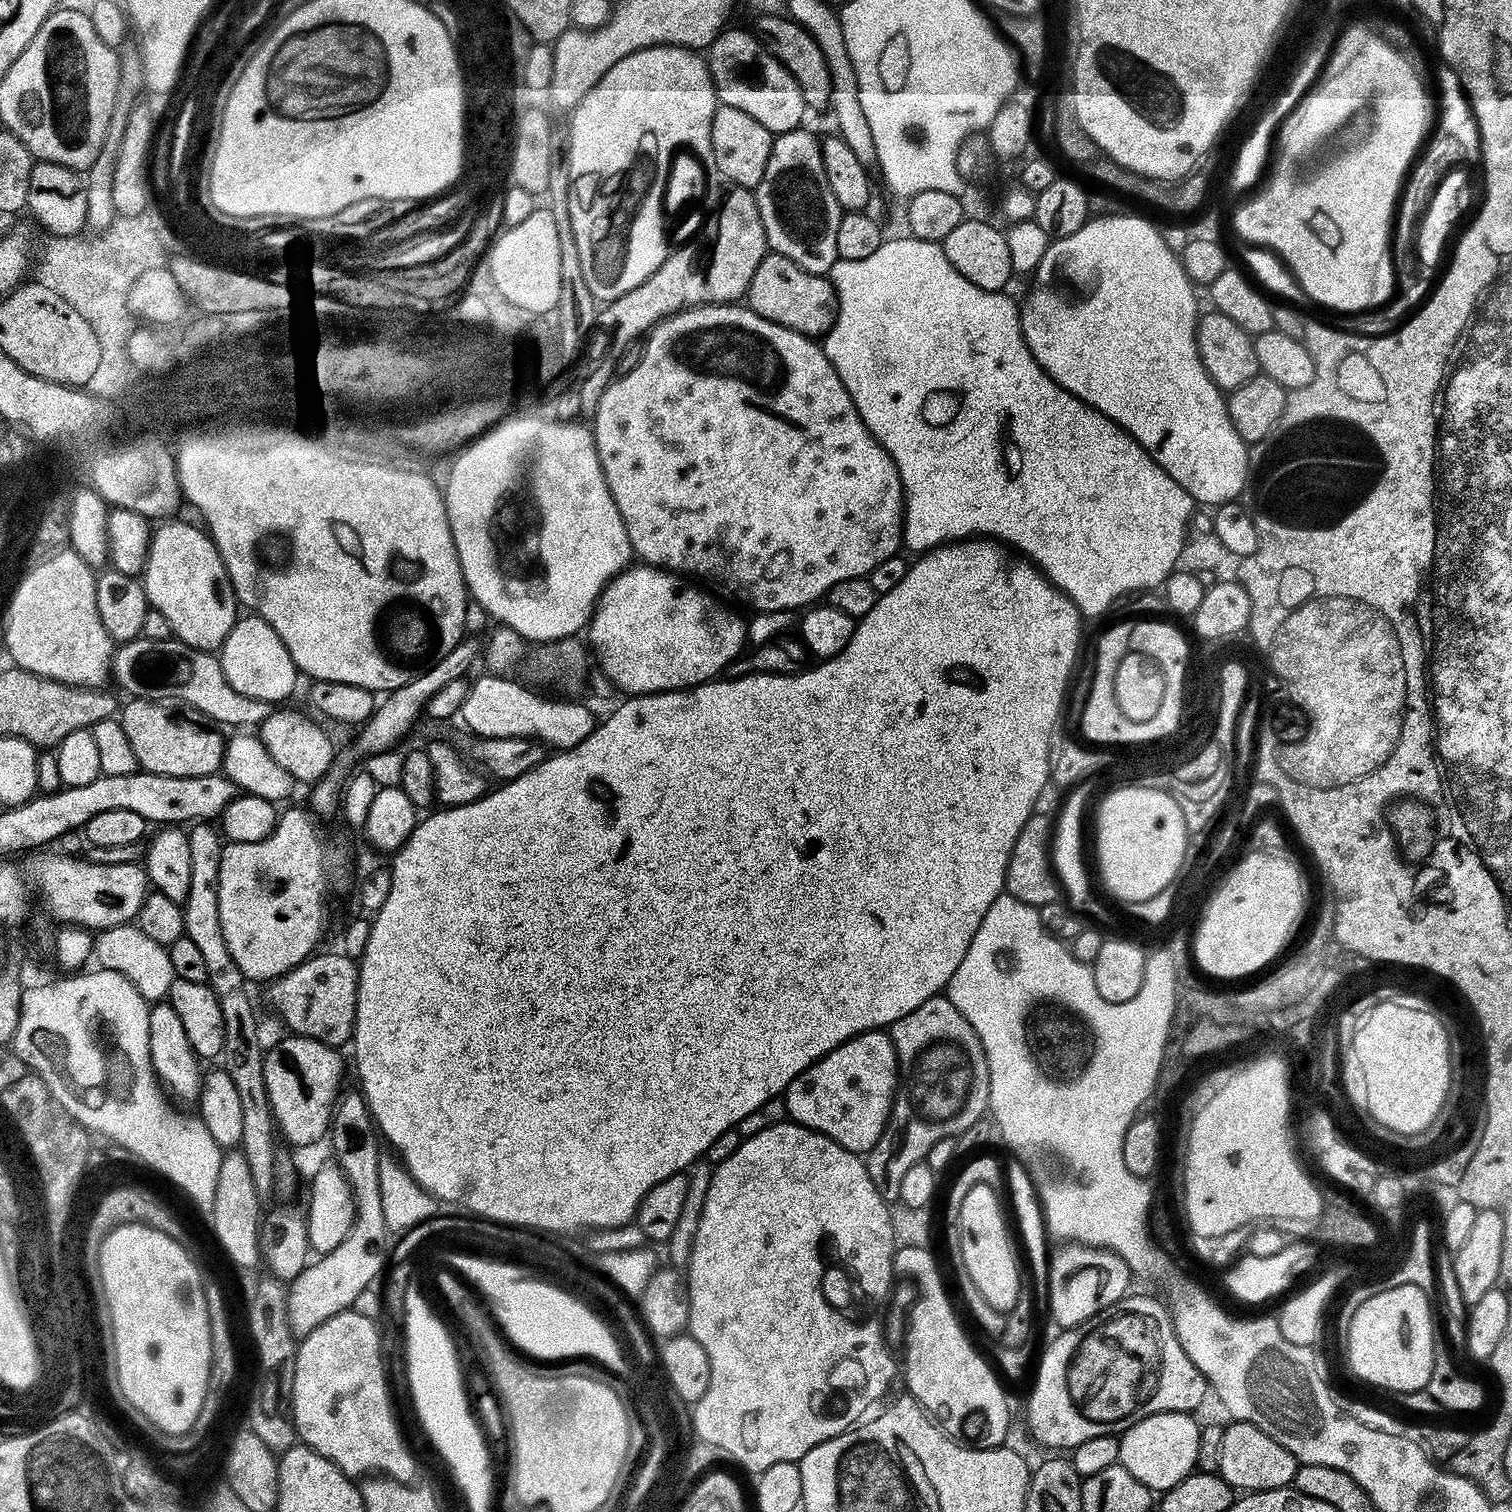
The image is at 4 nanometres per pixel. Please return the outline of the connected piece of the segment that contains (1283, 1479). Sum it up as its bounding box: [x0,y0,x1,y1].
[1218,1422,1297,1493]

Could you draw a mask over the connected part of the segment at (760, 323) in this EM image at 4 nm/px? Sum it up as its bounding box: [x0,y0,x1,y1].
[591,302,904,613]

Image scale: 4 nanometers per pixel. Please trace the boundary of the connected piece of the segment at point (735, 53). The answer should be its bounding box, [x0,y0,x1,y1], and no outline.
[706,27,806,134]

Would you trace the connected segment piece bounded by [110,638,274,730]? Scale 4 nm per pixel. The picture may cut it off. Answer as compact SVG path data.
M137 638L121 643L112 653L110 676L129 692L129 697L137 700L179 702L198 710L217 725L233 724L233 729L236 730L247 729L247 724L260 725L266 718L270 718L274 710L269 701L238 694L238 690L234 690L234 686L226 682L219 655L191 648L175 638L162 642Z

